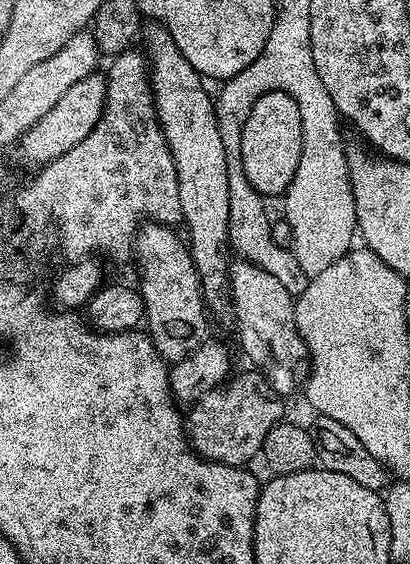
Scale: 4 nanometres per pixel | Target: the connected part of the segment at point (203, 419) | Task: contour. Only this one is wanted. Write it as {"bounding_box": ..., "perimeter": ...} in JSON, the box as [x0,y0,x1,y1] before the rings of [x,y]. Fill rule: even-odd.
{"bounding_box":[187,373,282,467],"perimeter":[[[252,373],[241,374],[228,384],[215,387],[190,409],[193,411],[187,414],[187,437],[201,457],[228,466],[244,467],[249,464],[245,462],[261,454],[267,432],[282,421],[282,399],[269,387],[264,374]]]}

